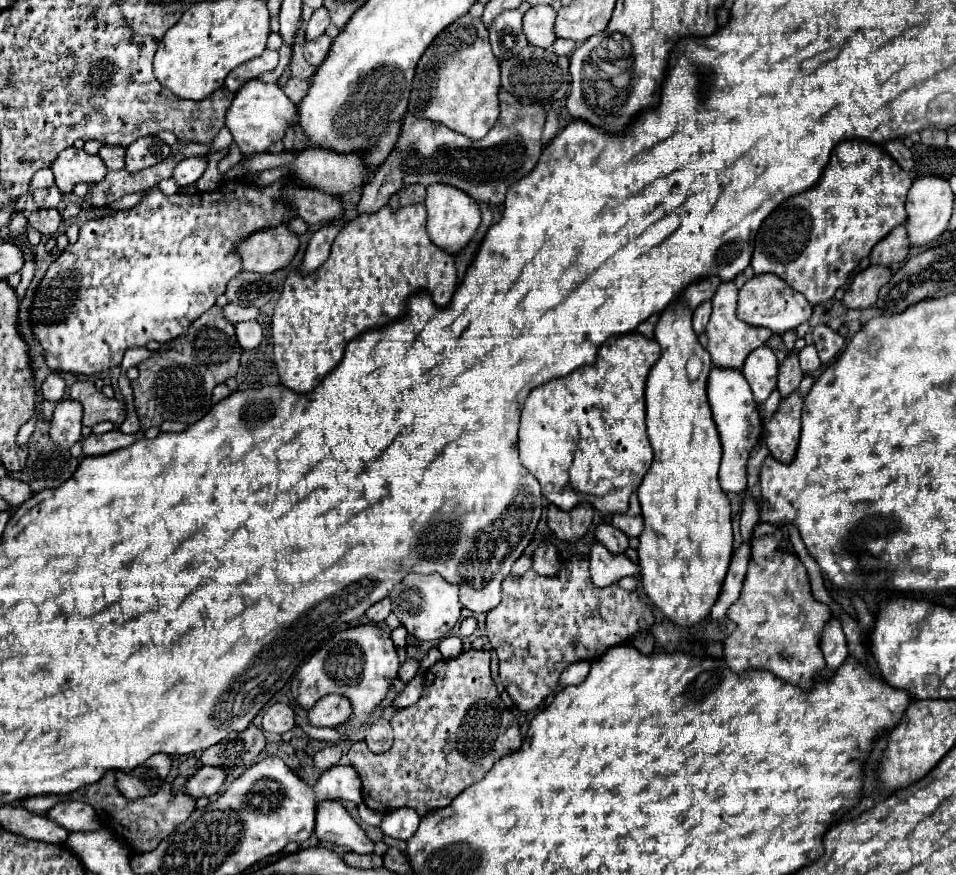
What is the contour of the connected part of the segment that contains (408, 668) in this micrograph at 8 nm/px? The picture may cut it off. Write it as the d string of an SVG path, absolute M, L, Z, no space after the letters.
M407 658L407 660L401 664L401 668L399 668L399 678L401 678L403 682L409 682L409 680L417 674L419 666L421 666L421 662L419 662L417 658Z

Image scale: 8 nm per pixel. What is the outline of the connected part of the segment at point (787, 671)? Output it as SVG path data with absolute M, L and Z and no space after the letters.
M759 522L753 530L751 540L751 562L743 582L739 600L727 610L727 618L737 624L737 630L725 638L723 660L733 672L747 670L769 670L779 680L799 686L801 690L811 690L815 686L815 676L823 670L823 652L821 652L821 632L827 622L833 618L831 610L813 598L811 584L803 562L795 554L779 550L781 528L775 524Z

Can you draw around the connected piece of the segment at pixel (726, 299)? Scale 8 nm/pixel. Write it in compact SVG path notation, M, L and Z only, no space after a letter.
M725 282L717 288L711 304L713 304L713 312L711 312L711 318L709 318L709 324L707 324L707 338L709 338L709 344L707 344L707 352L711 354L711 360L715 366L721 366L721 368L735 368L739 370L747 358L747 354L759 346L763 346L767 342L767 338L773 334L771 330L765 330L765 328L757 328L757 326L751 326L751 324L745 324L743 320L737 318L735 314L735 304L737 304L737 286L733 282Z

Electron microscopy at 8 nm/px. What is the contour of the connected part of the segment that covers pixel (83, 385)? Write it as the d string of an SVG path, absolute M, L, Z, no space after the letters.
M89 380L75 382L69 388L69 398L83 406L83 426L95 426L103 420L121 424L125 420L125 404L115 398L107 398Z

